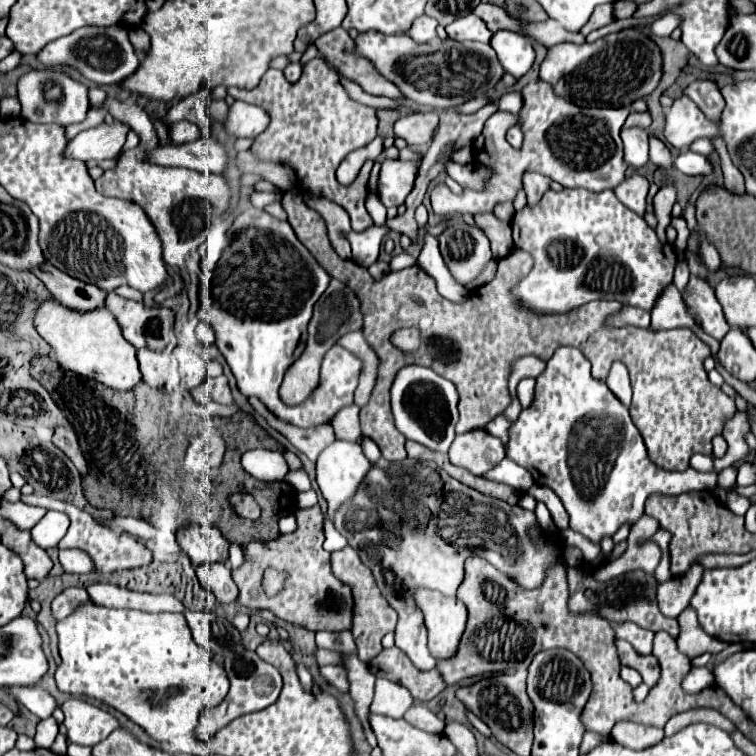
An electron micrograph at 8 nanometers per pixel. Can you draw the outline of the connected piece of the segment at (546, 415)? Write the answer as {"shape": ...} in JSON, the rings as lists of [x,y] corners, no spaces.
{"shape":[[[573,347],[557,349],[555,355],[547,361],[547,369],[537,377],[533,405],[521,411],[509,435],[511,439],[507,457],[525,467],[537,485],[553,489],[569,513],[571,529],[597,545],[603,537],[613,537],[621,525],[633,525],[637,519],[641,519],[645,501],[651,493],[681,495],[687,491],[713,489],[717,483],[715,473],[699,473],[695,469],[687,469],[685,473],[671,473],[655,467],[647,457],[645,443],[639,429],[631,421],[627,407],[611,393],[605,381],[591,377],[591,363],[581,351]]]}

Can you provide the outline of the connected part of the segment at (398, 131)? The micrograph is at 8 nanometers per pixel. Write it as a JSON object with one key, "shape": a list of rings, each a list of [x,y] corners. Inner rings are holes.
{"shape":[[[434,112],[403,115],[395,121],[395,135],[403,137],[409,145],[423,145],[429,143],[438,124],[439,117]]]}

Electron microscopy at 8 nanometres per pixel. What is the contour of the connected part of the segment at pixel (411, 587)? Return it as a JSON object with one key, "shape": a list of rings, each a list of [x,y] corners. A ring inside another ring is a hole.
{"shape":[[[381,459],[373,465],[371,475],[367,475],[367,483],[359,487],[359,495],[355,495],[347,507],[341,507],[335,517],[335,527],[345,537],[365,539],[365,555],[371,563],[381,563],[381,583],[383,587],[393,587],[387,589],[387,595],[399,613],[395,645],[409,653],[417,669],[429,671],[435,669],[437,659],[427,647],[427,627],[415,603],[415,591],[427,587],[455,597],[465,577],[465,559],[473,555],[475,547],[483,547],[485,541],[497,539],[513,541],[513,565],[523,565],[523,585],[539,587],[543,583],[543,571],[555,561],[563,563],[563,557],[549,545],[533,545],[527,535],[527,527],[533,521],[535,513],[479,493],[449,477],[435,463],[415,459],[391,463]],[[353,509],[375,509],[375,517],[355,517]],[[441,533],[445,533],[445,539]],[[385,577],[393,577],[393,583],[385,583]]]}

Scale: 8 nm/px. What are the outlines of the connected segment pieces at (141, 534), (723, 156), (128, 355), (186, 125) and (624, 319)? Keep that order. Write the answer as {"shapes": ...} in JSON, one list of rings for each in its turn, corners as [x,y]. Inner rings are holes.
{"shapes":[[[[113,517],[111,519],[111,527],[119,527],[139,539],[153,539],[155,537],[155,527],[149,525],[147,521],[139,521],[139,519],[133,519],[133,517]]],[[[713,141],[717,153],[719,153],[719,159],[721,159],[721,169],[723,169],[723,177],[725,177],[725,189],[729,189],[731,193],[741,193],[745,195],[745,181],[743,181],[743,175],[733,167],[729,155],[727,155],[727,149],[723,147],[721,141]]],[[[49,299],[39,307],[35,315],[35,327],[53,347],[57,363],[67,371],[75,371],[77,375],[99,381],[117,391],[131,391],[143,377],[137,361],[137,349],[123,339],[119,323],[105,307],[99,311],[77,313],[59,305],[55,299]]],[[[183,119],[175,125],[171,125],[169,135],[171,135],[173,143],[187,143],[187,141],[195,141],[197,137],[201,137],[201,129],[197,127],[197,123]]],[[[623,307],[621,313],[613,315],[609,319],[609,325],[623,327],[623,325],[637,325],[637,327],[649,327],[651,323],[651,313],[639,307]]]]}

